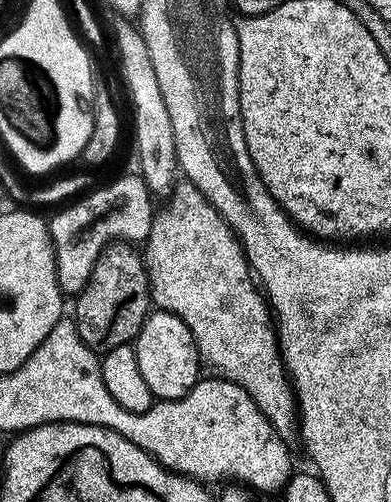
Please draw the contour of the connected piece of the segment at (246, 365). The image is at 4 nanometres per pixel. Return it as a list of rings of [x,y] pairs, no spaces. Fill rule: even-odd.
[[[185,185],[172,196],[166,211],[158,210],[149,230],[143,260],[148,271],[151,303],[154,308],[178,315],[189,327],[197,343],[197,358],[215,379],[226,379],[239,385],[255,401],[255,405],[275,425],[294,418],[295,396],[285,364],[281,361],[281,348],[277,342],[277,328],[273,312],[258,284],[251,278],[245,250],[241,248],[232,227],[225,218],[209,206],[205,196],[192,185]]]

